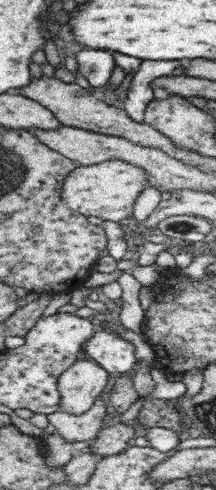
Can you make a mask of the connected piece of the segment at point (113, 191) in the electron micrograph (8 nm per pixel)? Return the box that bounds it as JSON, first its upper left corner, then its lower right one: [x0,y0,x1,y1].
[60,160,151,222]

